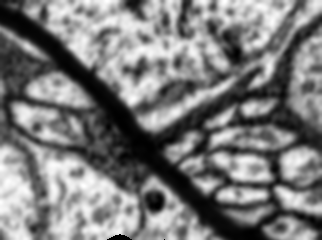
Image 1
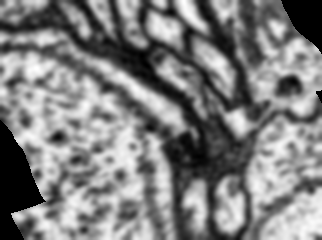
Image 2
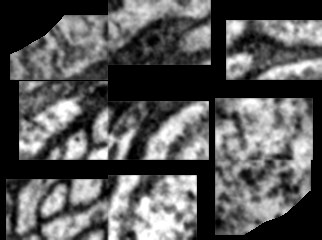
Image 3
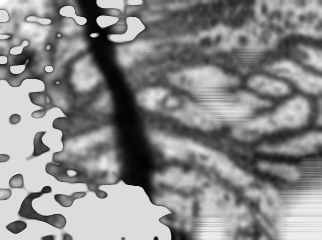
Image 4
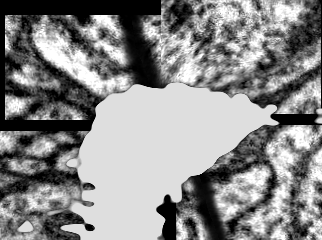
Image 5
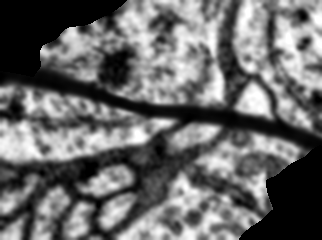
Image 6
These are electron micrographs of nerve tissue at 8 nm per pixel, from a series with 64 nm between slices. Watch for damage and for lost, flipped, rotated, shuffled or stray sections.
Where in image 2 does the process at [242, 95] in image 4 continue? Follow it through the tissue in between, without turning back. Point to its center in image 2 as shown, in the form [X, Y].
[166, 30]

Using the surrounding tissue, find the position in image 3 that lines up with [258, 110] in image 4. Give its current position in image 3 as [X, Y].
[73, 215]

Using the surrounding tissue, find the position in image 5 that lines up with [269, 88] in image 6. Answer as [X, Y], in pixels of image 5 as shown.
[272, 189]

